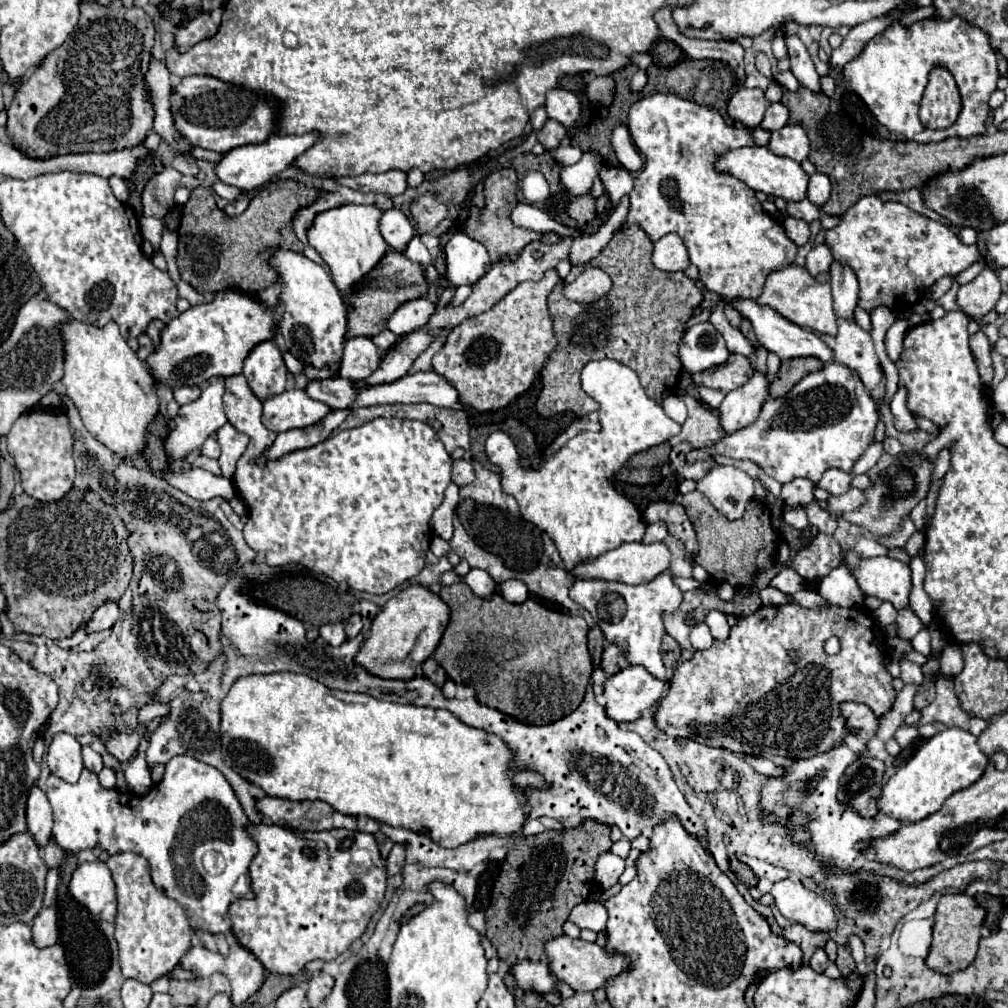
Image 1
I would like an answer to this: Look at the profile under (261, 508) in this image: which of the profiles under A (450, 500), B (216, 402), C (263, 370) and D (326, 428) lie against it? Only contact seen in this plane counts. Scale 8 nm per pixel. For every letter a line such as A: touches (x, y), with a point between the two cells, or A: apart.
A: touches (437, 508)
B: touches (223, 401)
C: touches (251, 389)
D: touches (290, 451)

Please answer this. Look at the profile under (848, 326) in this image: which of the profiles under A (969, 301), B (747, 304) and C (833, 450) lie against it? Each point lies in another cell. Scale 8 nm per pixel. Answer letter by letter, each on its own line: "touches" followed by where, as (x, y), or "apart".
A: apart
B: touches (827, 345)
C: touches (855, 373)

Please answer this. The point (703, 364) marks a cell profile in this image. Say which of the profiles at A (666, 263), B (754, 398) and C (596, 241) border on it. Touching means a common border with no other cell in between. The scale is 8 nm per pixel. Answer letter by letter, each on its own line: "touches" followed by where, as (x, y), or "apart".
A: apart
B: apart
C: apart

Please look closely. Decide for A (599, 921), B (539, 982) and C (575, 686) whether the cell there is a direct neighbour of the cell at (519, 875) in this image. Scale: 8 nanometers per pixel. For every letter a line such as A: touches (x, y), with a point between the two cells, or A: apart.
A: touches (575, 906)
B: touches (530, 960)
C: apart

